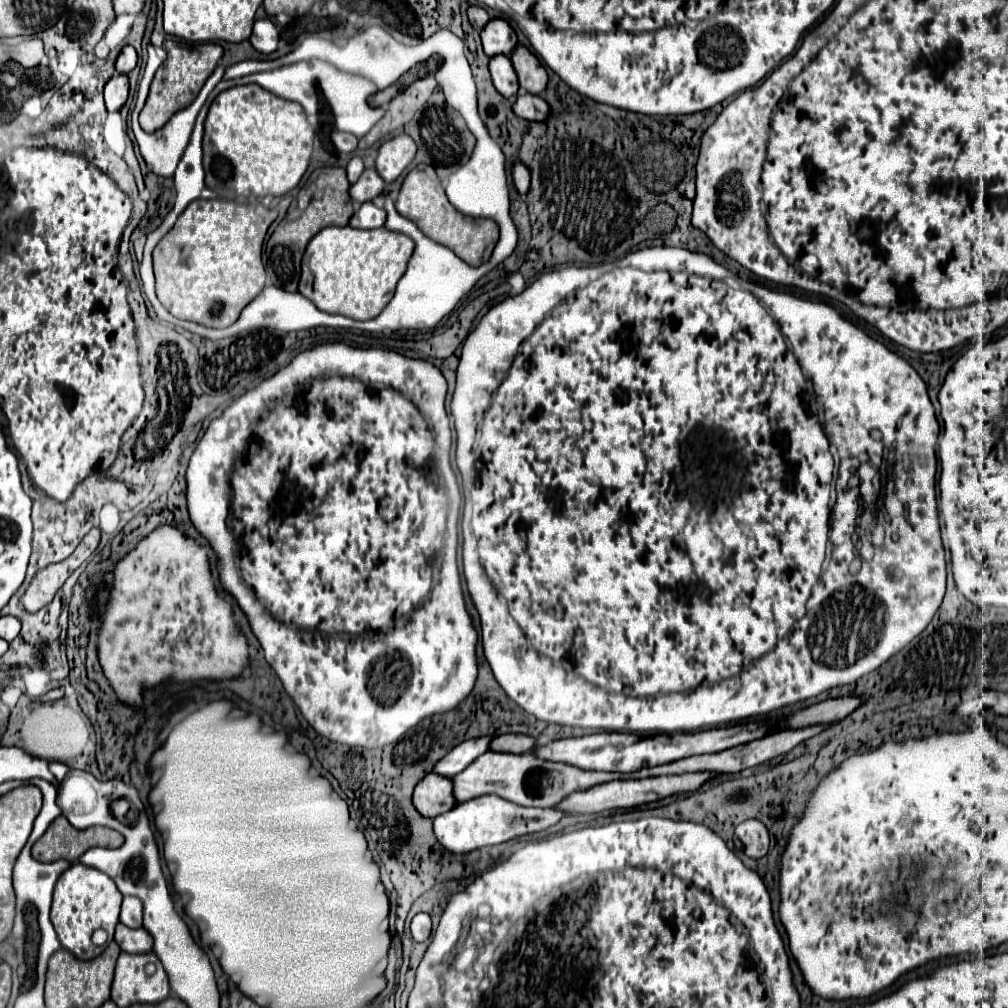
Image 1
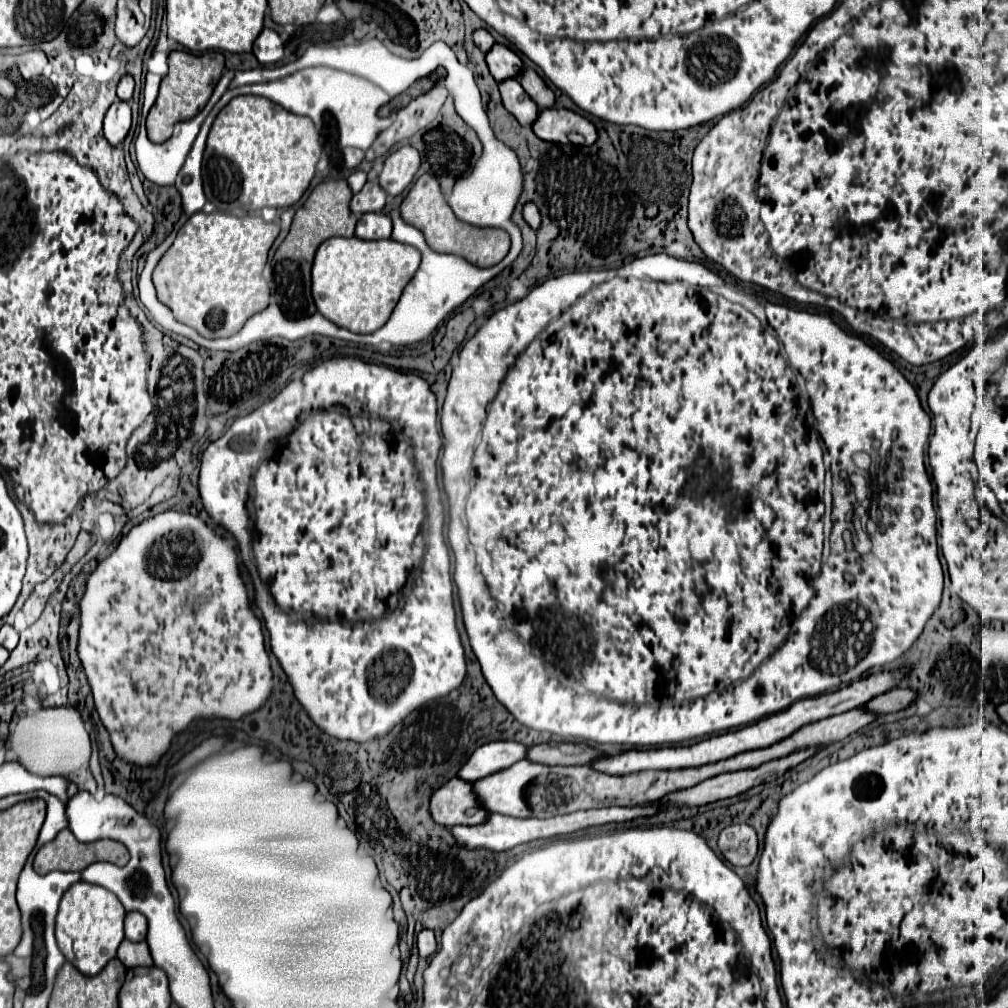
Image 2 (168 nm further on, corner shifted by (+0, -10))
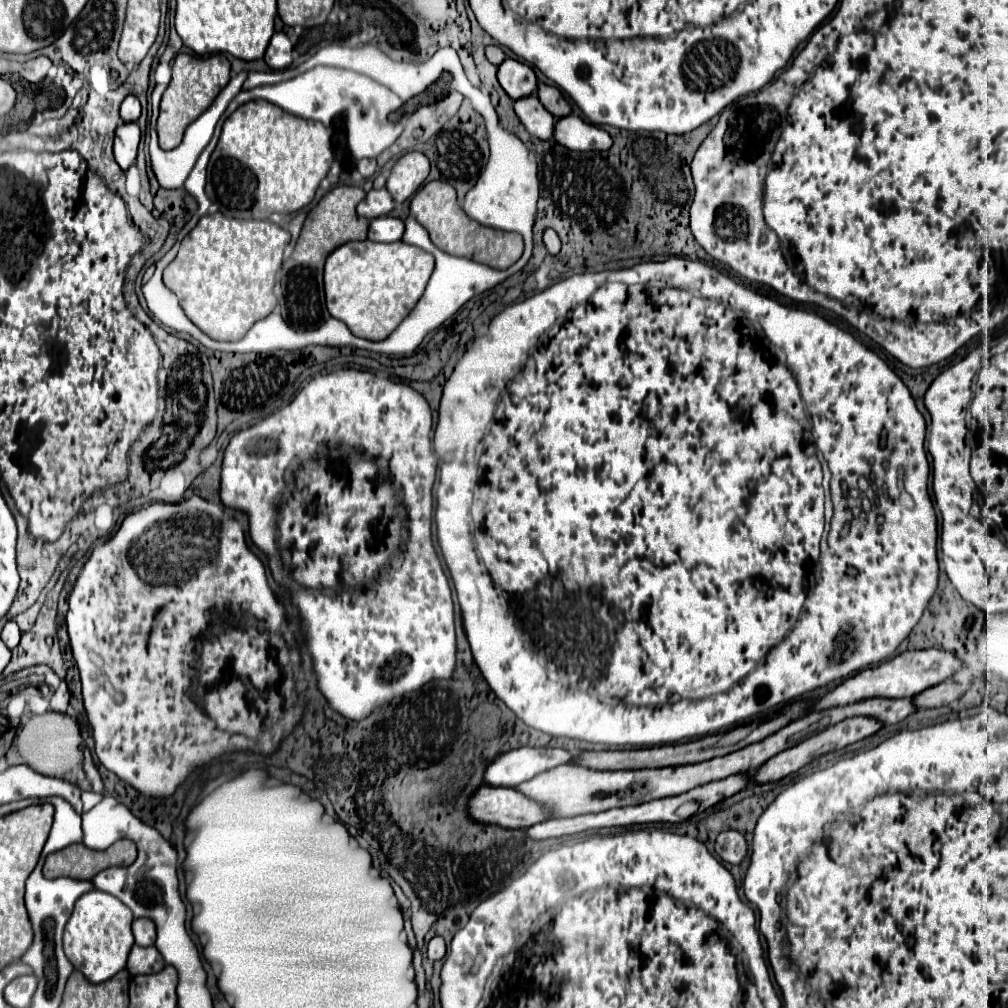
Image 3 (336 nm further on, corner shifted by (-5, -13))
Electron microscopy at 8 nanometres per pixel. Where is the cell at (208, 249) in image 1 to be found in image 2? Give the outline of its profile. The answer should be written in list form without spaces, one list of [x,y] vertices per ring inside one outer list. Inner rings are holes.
[[[219,211],[195,213],[179,229],[175,243],[161,257],[159,265],[153,271],[153,283],[159,301],[163,301],[173,311],[177,321],[193,327],[199,335],[207,339],[235,335],[251,315],[263,311],[269,303],[269,285],[263,279],[263,269],[277,235],[279,225],[263,221],[261,215],[235,217]]]

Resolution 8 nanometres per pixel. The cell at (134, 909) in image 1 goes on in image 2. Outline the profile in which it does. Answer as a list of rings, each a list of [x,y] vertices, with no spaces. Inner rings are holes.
[[[129,911],[125,917],[125,937],[131,941],[143,941],[145,935],[147,935],[147,919],[137,911]]]

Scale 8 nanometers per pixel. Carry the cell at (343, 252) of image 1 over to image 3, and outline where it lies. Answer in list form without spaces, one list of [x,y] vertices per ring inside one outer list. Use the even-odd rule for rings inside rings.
[[[346,242],[326,258],[326,308],[336,320],[344,322],[352,334],[366,340],[384,340],[414,308],[432,270],[434,256],[404,242]]]

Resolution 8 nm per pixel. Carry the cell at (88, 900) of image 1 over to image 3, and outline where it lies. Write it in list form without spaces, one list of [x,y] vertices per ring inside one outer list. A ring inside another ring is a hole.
[[[90,890],[80,896],[74,904],[72,916],[64,928],[64,952],[72,966],[80,970],[90,982],[104,982],[126,966],[130,948],[134,946],[132,936],[132,912],[116,896],[102,890]]]

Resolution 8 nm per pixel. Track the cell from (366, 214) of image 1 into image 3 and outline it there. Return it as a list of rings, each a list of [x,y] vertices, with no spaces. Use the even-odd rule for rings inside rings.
[[[380,216],[370,220],[368,228],[368,240],[374,242],[396,242],[404,234],[404,222],[400,218],[392,216]]]

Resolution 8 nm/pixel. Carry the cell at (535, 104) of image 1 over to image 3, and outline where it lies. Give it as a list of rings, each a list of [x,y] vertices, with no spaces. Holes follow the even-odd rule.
[[[574,114],[556,120],[554,140],[568,150],[608,150],[612,146],[612,138],[606,130]]]

